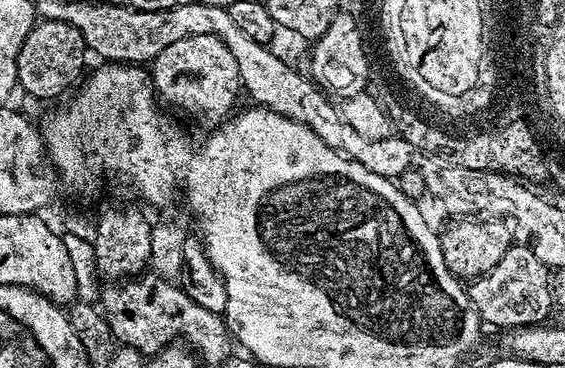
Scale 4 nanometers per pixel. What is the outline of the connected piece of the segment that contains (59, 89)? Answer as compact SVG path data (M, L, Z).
M53 19L37 22L36 26L30 29L26 41L22 41L22 49L18 49L16 81L19 90L24 90L36 99L59 100L63 91L71 92L81 82L85 74L84 55L86 56L86 48L82 33L78 33L74 25L66 25L66 21Z

